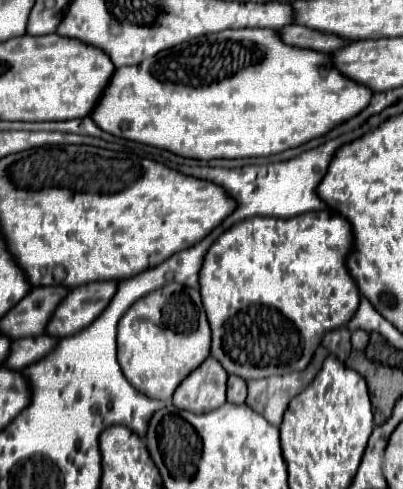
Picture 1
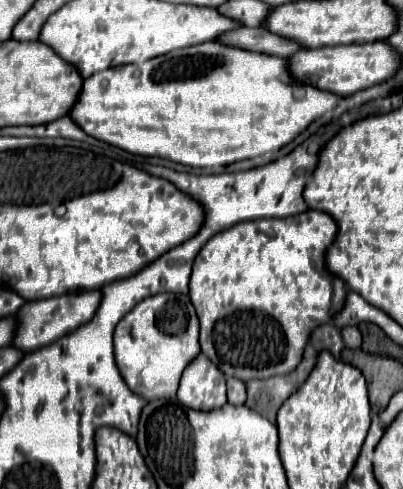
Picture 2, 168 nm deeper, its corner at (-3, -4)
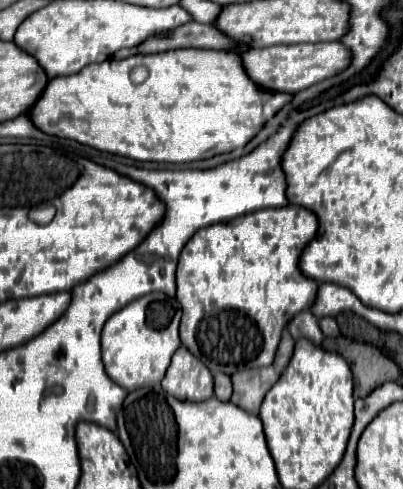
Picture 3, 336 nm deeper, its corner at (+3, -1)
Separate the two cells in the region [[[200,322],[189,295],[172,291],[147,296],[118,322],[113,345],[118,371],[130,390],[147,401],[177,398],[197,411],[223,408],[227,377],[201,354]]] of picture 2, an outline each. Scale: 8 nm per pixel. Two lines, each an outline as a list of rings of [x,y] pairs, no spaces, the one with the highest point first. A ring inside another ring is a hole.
[[[165,291],[147,296],[115,328],[118,371],[130,390],[147,401],[176,398],[184,370],[201,353],[199,336],[200,322],[189,295]]]
[[[200,353],[184,370],[176,398],[197,411],[223,408],[227,403],[227,377]]]

